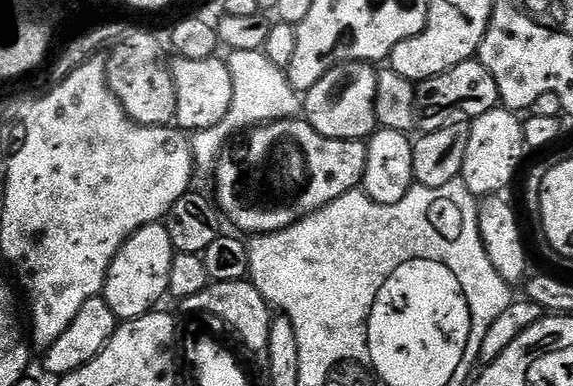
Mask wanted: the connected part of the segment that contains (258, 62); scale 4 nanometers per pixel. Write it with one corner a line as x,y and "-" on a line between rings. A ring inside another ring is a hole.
230,51
228,55
232,73
232,109
220,125
207,131
199,131
193,136
192,150
194,162
199,168
213,168
227,150
230,138
237,131
249,132
263,123
275,123
281,119
293,119
300,111
299,92
292,89
283,68
272,65
272,61
262,51

